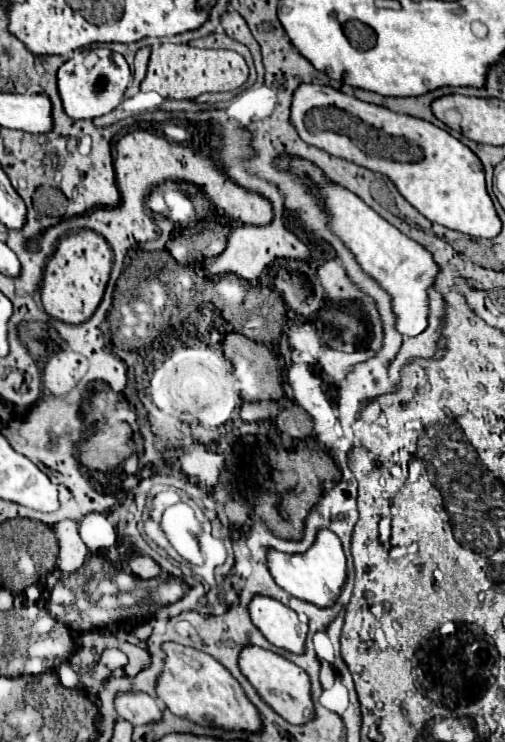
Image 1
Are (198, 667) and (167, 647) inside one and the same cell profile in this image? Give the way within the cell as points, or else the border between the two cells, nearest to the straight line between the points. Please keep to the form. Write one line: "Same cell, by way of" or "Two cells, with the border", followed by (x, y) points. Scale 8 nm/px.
Same cell, by way of (182, 656)

